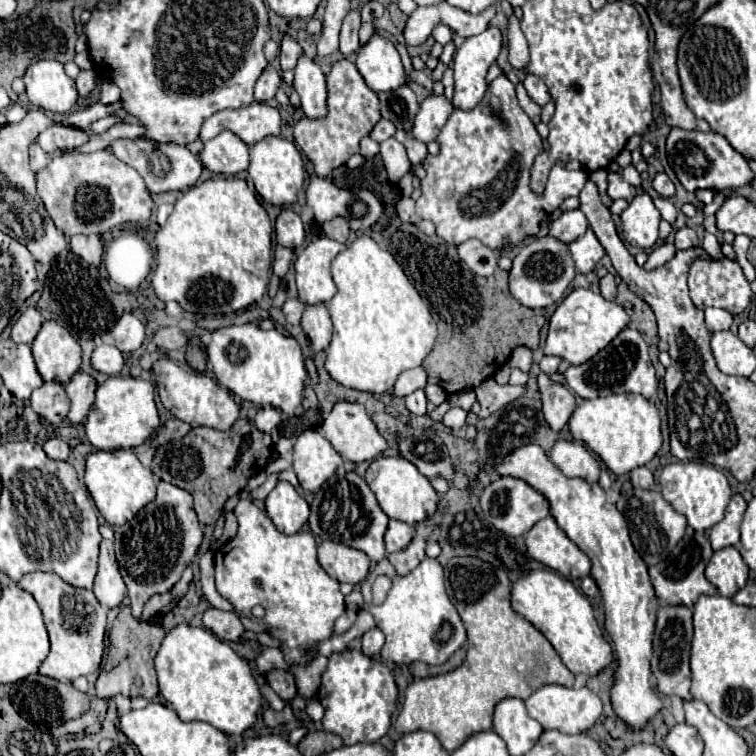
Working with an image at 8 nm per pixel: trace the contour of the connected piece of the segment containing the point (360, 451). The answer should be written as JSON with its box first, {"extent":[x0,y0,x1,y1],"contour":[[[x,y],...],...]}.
{"extent":[323,402,387,464],"contour":[[[337,402],[329,416],[323,422],[323,434],[331,442],[331,446],[345,458],[351,460],[353,464],[361,464],[367,460],[375,460],[387,450],[387,440],[377,432],[373,420],[365,412],[361,404],[351,404],[351,402]]]}

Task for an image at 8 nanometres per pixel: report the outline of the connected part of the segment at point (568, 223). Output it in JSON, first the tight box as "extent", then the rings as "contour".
{"extent":[549,210,589,244],"contour":[[[567,210],[567,212],[563,212],[561,218],[557,218],[551,224],[549,234],[553,238],[557,238],[559,242],[569,244],[569,242],[577,240],[579,236],[583,236],[583,232],[587,228],[589,228],[589,224],[587,224],[587,218],[585,218],[585,214],[581,210]]]}

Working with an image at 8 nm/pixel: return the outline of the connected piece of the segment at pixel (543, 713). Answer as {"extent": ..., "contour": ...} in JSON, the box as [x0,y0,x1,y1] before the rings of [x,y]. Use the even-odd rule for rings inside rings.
{"extent":[525,684,601,734],"contour":[[[547,684],[525,700],[529,716],[535,718],[545,730],[559,730],[563,734],[581,734],[593,727],[601,716],[601,700],[589,688],[565,688],[559,684]]]}

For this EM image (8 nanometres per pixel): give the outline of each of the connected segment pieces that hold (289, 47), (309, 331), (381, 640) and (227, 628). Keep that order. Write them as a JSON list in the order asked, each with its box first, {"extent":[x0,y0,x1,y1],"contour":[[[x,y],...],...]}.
[{"extent":[279,36,303,70],"contour":[[[285,36],[283,42],[281,42],[281,56],[279,56],[279,62],[281,62],[281,68],[283,70],[293,70],[297,66],[297,60],[303,56],[303,50],[301,46],[291,38],[291,36]]]},{"extent":[301,304,331,352],"contour":[[[317,304],[317,306],[307,306],[305,314],[301,318],[301,328],[307,334],[313,352],[321,352],[327,350],[329,342],[331,342],[331,316],[327,312],[325,304]]]},{"extent":[363,632,385,656],"contour":[[[367,632],[367,634],[363,634],[363,652],[367,656],[379,654],[383,644],[385,644],[385,636],[381,632]]]},{"extent":[203,608,245,642],"contour":[[[209,608],[203,614],[203,624],[223,642],[243,642],[245,626],[243,626],[241,618],[233,612]]]}]

